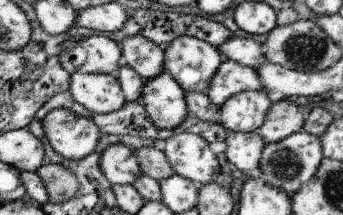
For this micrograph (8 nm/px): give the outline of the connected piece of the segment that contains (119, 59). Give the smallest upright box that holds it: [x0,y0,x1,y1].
[61,35,123,74]

